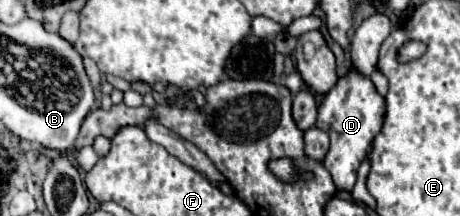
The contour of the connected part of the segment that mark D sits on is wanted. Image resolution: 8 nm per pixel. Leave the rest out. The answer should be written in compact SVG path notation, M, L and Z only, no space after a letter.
M350 69L346 75L342 75L338 83L324 95L324 101L318 107L316 127L328 131L330 135L330 151L324 159L324 167L330 171L338 189L352 191L358 167L364 161L372 139L380 133L384 111L384 97L376 91L370 77L364 77L356 69Z

